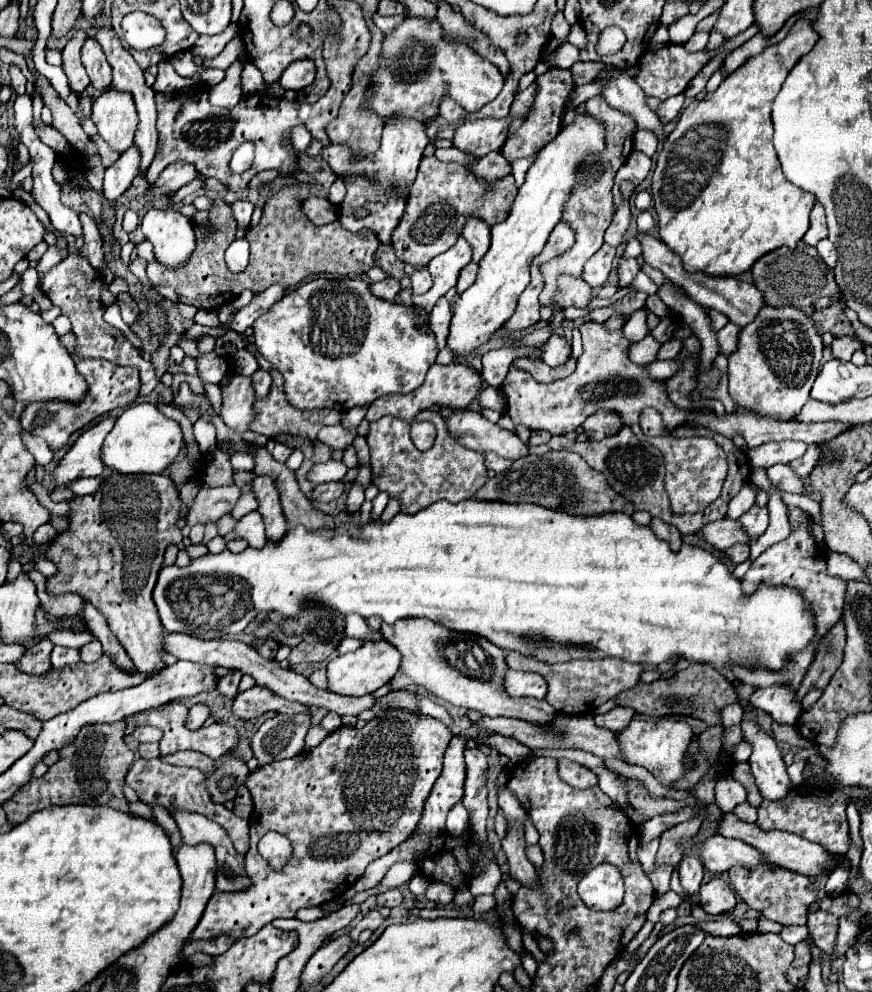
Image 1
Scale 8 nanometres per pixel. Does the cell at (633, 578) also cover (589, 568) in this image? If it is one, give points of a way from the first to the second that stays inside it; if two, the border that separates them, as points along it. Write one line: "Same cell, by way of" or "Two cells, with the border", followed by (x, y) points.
Same cell, by way of (623, 579)

